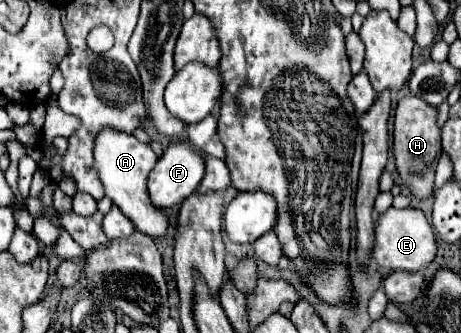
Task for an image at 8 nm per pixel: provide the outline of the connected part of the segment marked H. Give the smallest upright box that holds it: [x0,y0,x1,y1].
[393,96,441,200]

